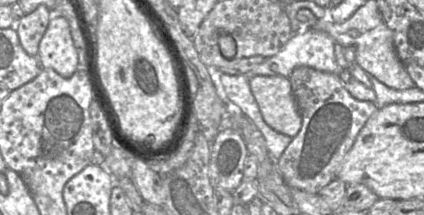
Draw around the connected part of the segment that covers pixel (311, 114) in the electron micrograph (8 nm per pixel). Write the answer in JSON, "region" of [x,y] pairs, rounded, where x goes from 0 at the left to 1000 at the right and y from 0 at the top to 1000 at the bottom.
{"region":[[[708,307],[691,326],[682,367],[712,544],[712,586],[653,744],[653,781],[686,879],[748,907],[795,828],[816,716],[892,498],[887,479],[837,460],[792,344]]]}

